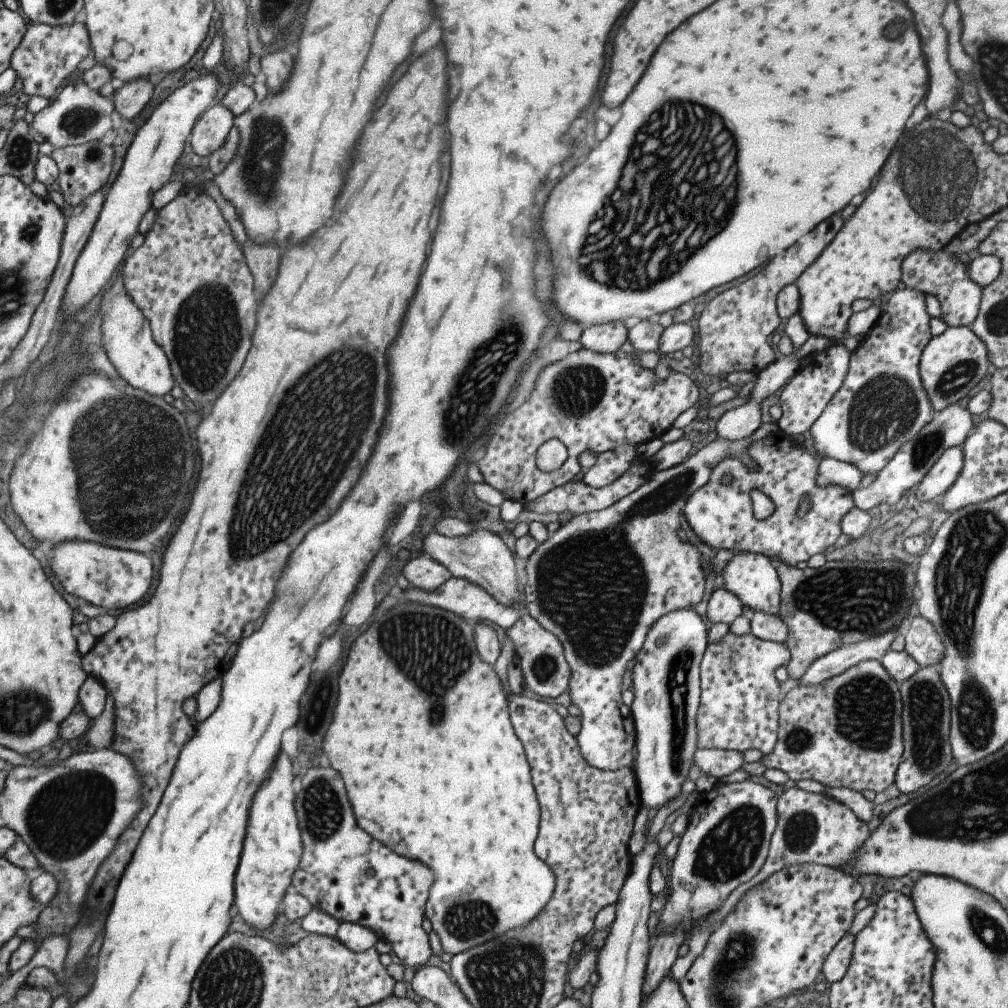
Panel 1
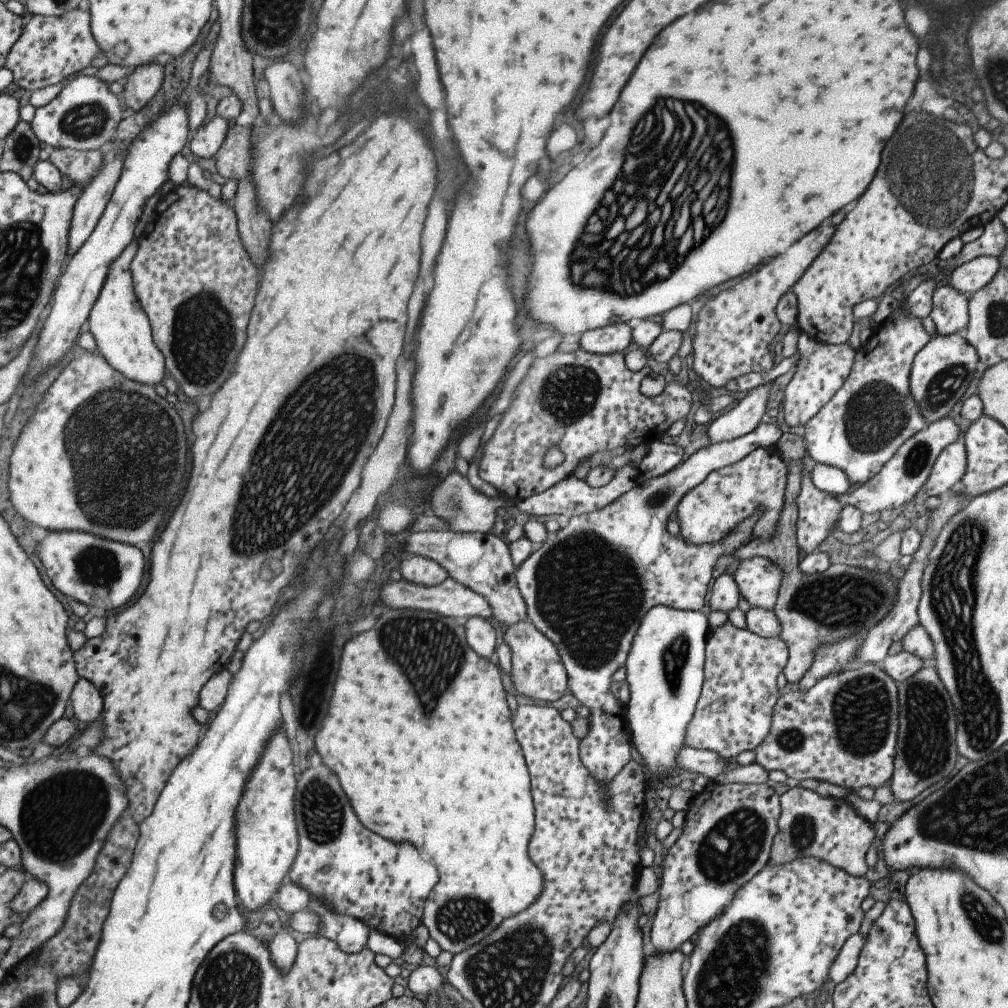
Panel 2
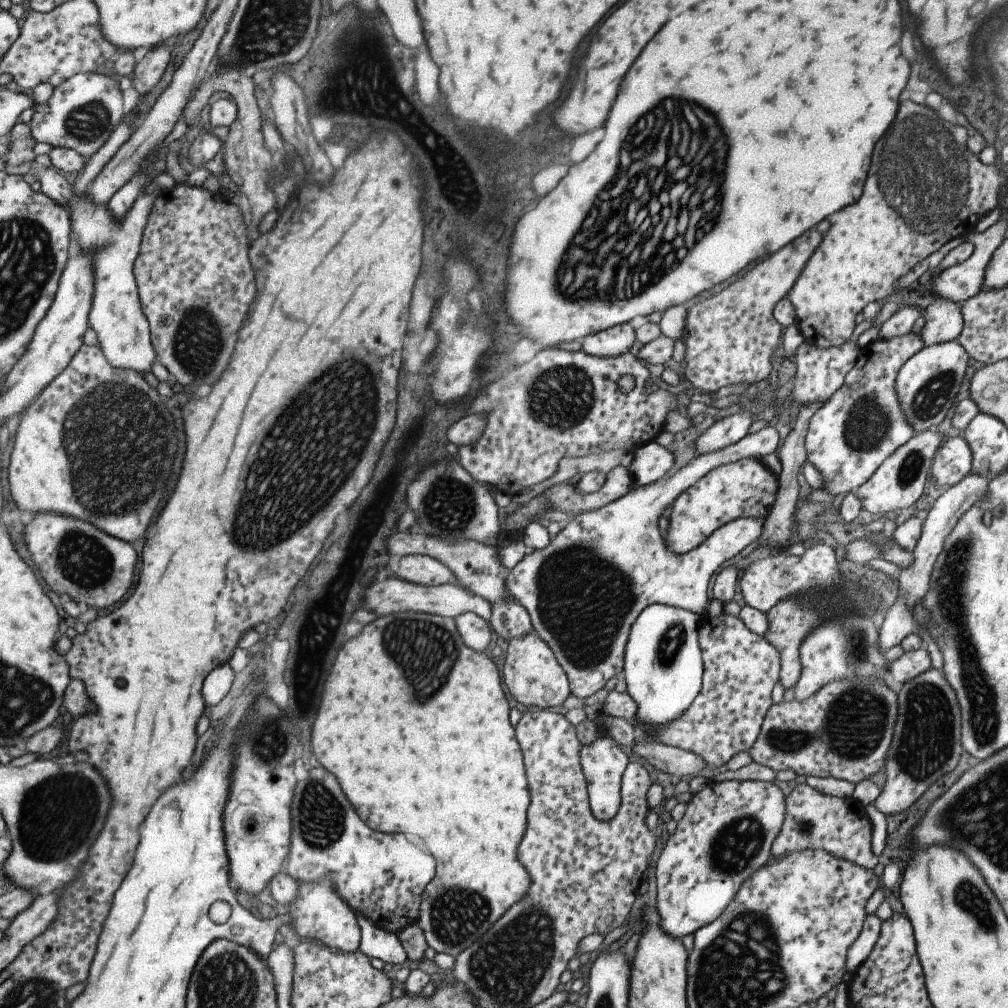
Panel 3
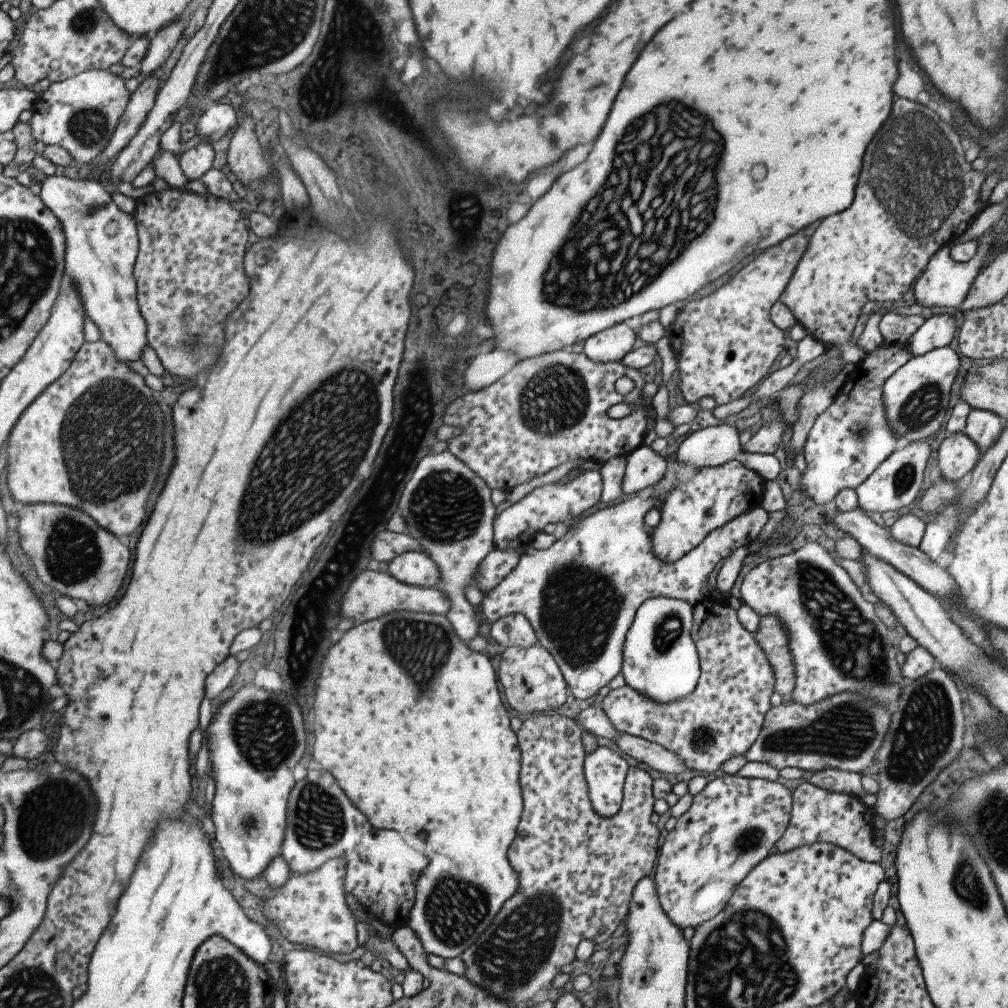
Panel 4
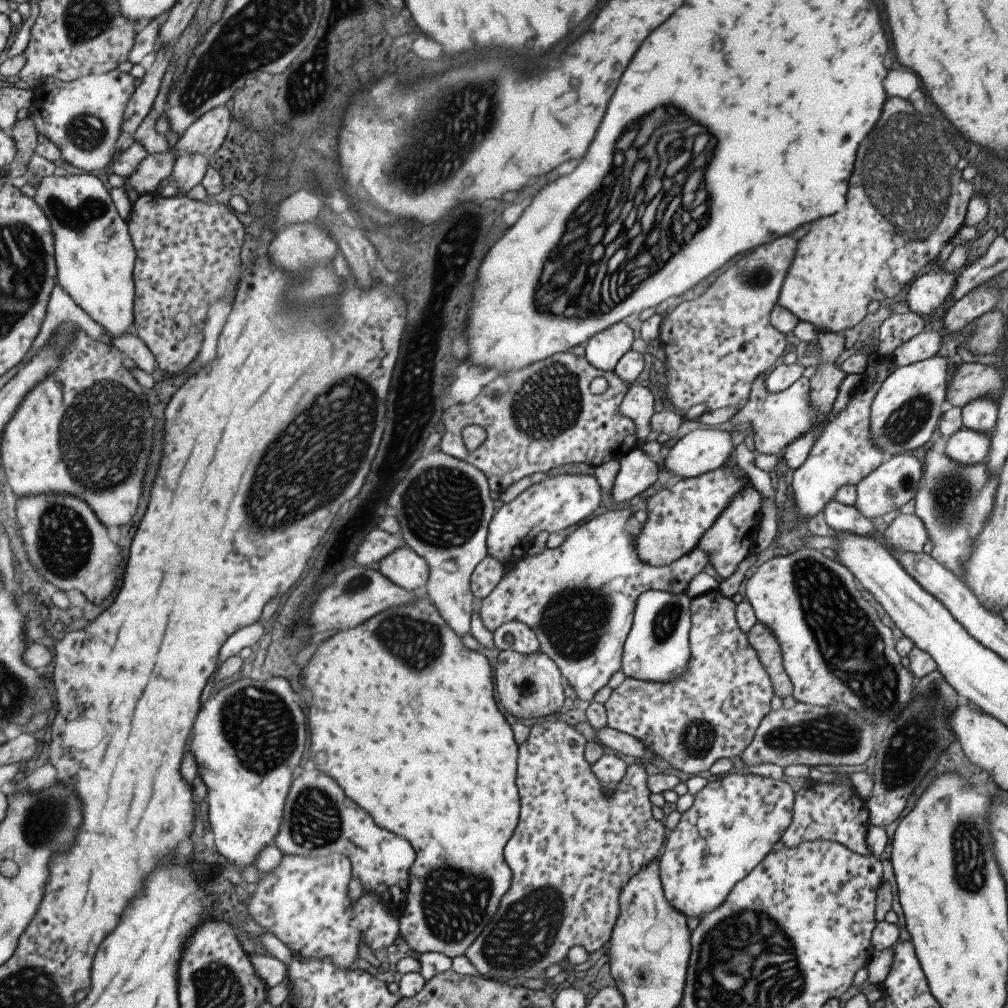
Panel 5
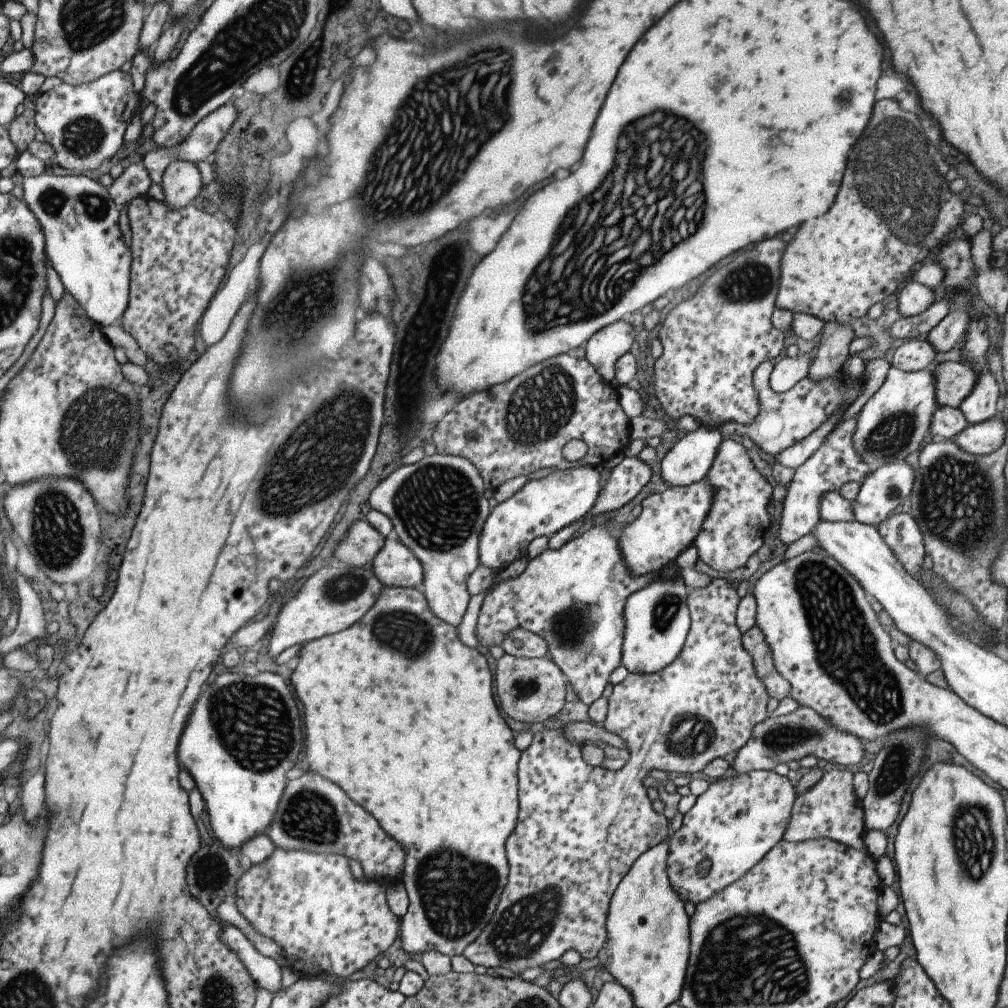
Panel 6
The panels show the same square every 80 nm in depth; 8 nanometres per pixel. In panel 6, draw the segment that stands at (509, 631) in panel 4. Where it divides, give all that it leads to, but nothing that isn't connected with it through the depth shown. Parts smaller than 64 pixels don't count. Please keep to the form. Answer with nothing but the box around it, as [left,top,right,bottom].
[499,629,548,659]

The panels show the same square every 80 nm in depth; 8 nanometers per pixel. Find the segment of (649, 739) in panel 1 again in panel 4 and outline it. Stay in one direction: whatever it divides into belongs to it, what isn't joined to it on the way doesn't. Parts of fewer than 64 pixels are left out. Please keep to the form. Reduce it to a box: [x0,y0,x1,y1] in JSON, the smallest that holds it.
[621,597,699,703]

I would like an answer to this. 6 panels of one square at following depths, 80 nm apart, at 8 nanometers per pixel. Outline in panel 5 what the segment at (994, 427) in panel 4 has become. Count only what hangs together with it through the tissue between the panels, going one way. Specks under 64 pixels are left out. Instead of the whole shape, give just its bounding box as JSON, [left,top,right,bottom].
[961,397,997,433]

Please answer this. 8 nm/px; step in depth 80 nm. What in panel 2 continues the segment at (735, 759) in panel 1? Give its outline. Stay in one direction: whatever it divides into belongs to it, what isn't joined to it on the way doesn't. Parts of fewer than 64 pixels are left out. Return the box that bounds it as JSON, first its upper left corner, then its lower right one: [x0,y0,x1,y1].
[674,747,729,780]

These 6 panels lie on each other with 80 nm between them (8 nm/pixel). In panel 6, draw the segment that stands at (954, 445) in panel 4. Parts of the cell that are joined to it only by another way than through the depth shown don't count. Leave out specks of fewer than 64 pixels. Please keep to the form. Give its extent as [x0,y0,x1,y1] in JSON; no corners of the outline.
[952,414,1004,455]

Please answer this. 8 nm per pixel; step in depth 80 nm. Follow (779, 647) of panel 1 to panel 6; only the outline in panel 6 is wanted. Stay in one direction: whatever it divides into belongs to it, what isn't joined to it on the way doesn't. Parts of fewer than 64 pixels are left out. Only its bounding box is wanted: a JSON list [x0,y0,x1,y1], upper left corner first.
[462,578,769,976]

